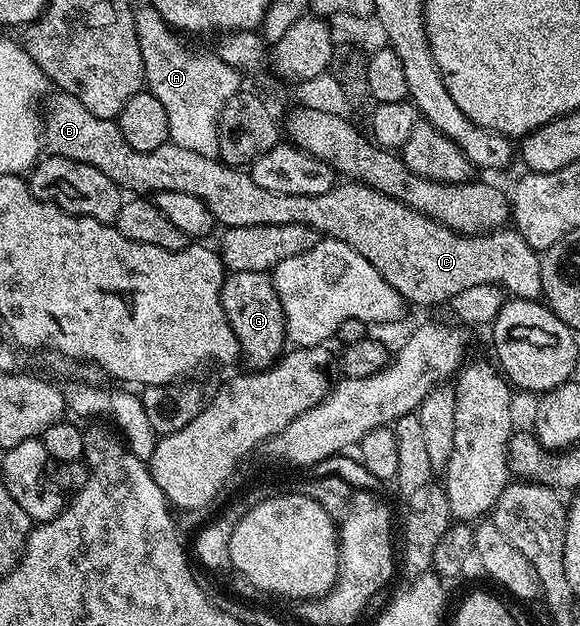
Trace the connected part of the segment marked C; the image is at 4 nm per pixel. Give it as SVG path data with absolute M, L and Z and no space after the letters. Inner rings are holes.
M219 160L219 170L215 174L219 180L213 184L215 190L221 194L227 212L229 212L229 227L231 226L258 226L259 224L303 224L316 230L318 235L327 238L338 238L341 242L346 242L351 248L355 248L355 252L359 252L359 256L363 256L372 264L378 272L387 280L387 284L391 284L391 288L395 288L395 292L399 292L406 303L417 306L437 306L440 302L445 304L452 303L455 296L459 296L459 292L467 292L467 288L475 288L479 284L487 284L488 286L500 286L502 290L508 292L514 298L532 298L534 300L542 297L541 293L541 254L531 244L527 244L527 240L523 240L523 236L519 236L516 229L502 228L494 230L488 234L478 234L470 236L468 234L459 234L455 230L448 230L442 226L440 222L436 222L434 218L427 217L426 214L420 214L419 211L413 210L409 206L404 206L399 200L395 200L391 196L387 196L383 192L379 192L375 188L365 186L361 182L352 180L342 181L327 192L316 194L315 196L307 196L306 194L288 194L287 192L271 192L267 188L259 188L259 184L255 184L252 173L246 172L244 169L235 166L226 166L224 161Z

